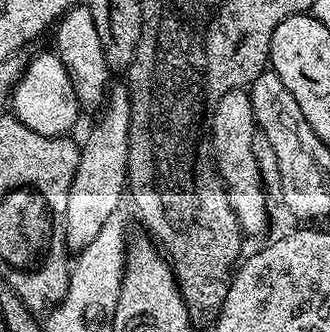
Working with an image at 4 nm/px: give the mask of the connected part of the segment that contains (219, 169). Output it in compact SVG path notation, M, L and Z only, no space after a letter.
M231 89L229 93L222 95L212 113L210 140L216 172L224 182L230 207L245 234L260 233L268 225L268 209L264 206L266 188L260 178L257 160L251 151L256 131L256 120L252 117L252 104L247 92L244 89Z

